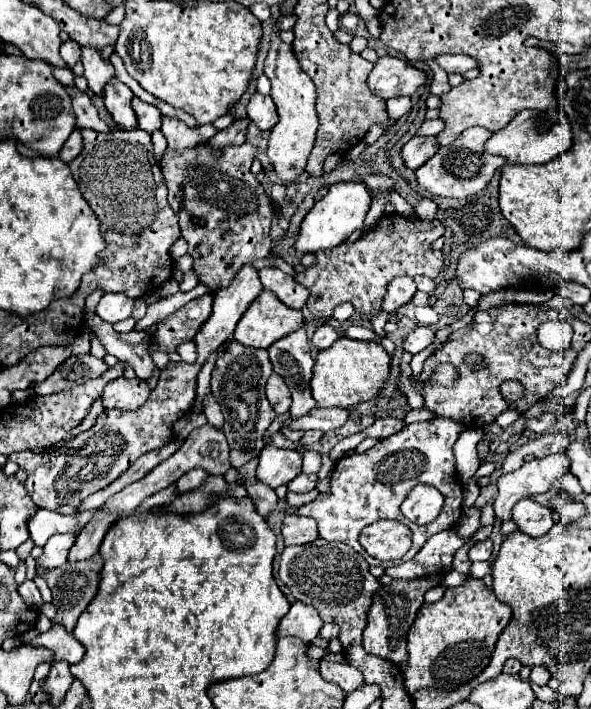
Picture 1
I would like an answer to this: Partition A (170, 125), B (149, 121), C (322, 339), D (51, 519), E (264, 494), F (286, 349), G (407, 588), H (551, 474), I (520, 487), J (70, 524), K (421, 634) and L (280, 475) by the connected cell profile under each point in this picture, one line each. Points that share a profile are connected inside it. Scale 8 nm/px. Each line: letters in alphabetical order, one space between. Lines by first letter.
A
B
C
D J
E
F
G
H I
K
L

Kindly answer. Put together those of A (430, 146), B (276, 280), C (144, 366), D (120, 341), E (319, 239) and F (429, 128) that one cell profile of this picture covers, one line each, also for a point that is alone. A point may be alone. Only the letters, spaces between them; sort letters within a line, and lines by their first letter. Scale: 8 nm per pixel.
A
B
C D
E
F

